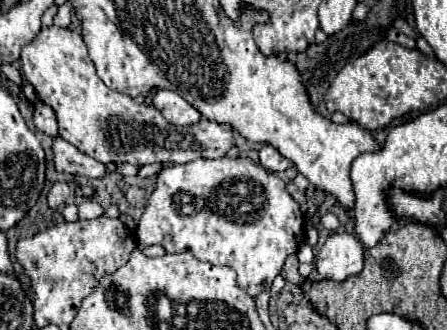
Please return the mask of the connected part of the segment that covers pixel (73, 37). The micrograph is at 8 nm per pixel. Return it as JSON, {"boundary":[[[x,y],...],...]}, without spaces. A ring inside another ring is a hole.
{"boundary":[[[57,25],[43,27],[37,37],[21,49],[19,61],[21,73],[35,87],[37,97],[55,111],[59,137],[103,165],[179,165],[201,157],[223,157],[233,145],[233,133],[225,125],[205,117],[195,125],[173,125],[165,121],[153,105],[139,105],[129,95],[109,89],[95,73],[83,37],[73,29]]]}

